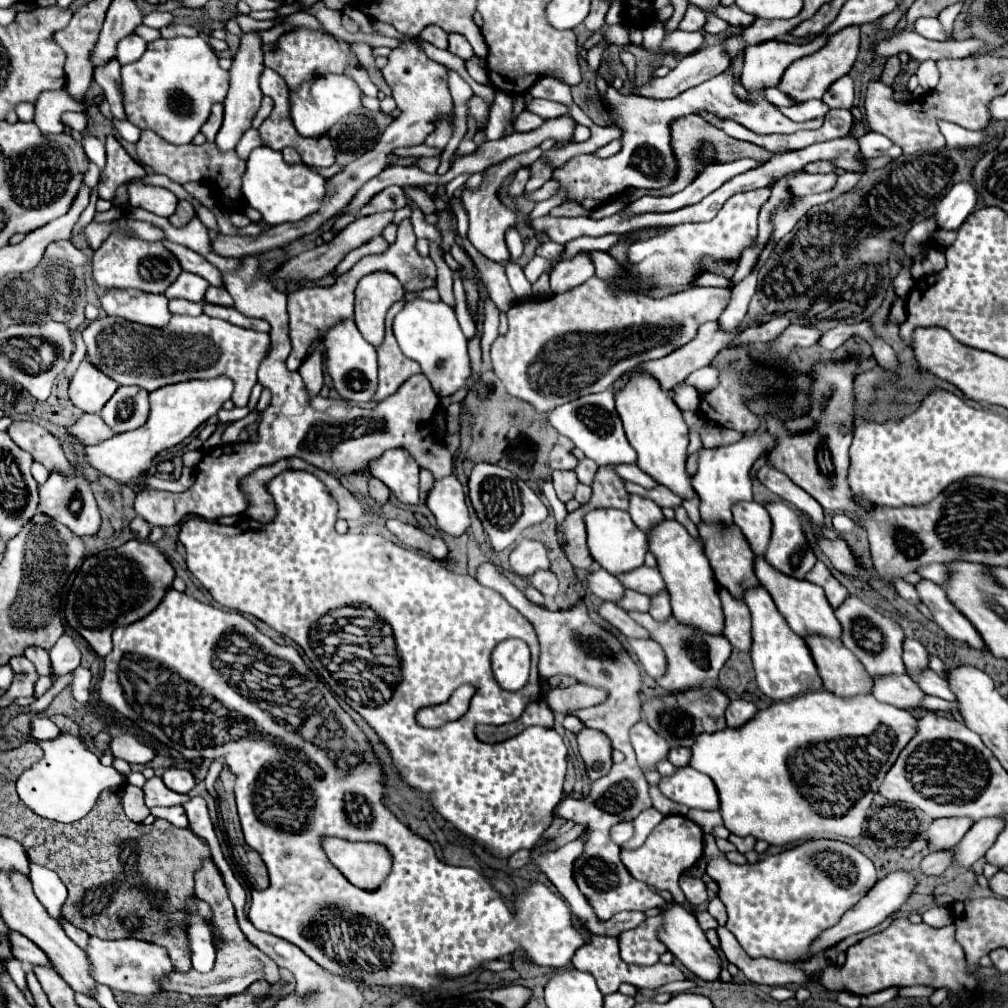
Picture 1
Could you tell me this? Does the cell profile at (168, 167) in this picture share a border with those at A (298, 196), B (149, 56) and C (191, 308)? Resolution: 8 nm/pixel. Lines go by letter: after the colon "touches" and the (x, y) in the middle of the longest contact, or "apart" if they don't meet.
A: touches (241, 185)
B: touches (164, 138)
C: apart

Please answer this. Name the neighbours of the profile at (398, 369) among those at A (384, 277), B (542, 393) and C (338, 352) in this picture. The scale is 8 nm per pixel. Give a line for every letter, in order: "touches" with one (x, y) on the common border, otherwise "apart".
A: touches (384, 321)
B: apart
C: touches (376, 373)

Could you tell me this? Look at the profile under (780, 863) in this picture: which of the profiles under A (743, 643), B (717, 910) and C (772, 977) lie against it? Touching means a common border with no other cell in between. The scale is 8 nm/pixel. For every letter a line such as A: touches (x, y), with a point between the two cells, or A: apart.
A: apart
B: touches (724, 907)
C: touches (752, 956)

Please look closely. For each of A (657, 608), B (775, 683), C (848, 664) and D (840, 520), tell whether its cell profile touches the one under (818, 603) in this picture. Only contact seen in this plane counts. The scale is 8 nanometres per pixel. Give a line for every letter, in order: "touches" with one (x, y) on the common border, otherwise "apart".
A: apart
B: touches (779, 611)
C: touches (822, 634)
D: apart

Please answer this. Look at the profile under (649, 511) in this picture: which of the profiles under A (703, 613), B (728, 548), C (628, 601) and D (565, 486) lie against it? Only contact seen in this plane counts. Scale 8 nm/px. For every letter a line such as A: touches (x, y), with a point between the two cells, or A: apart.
A: touches (655, 525)
B: apart
C: apart
D: apart

